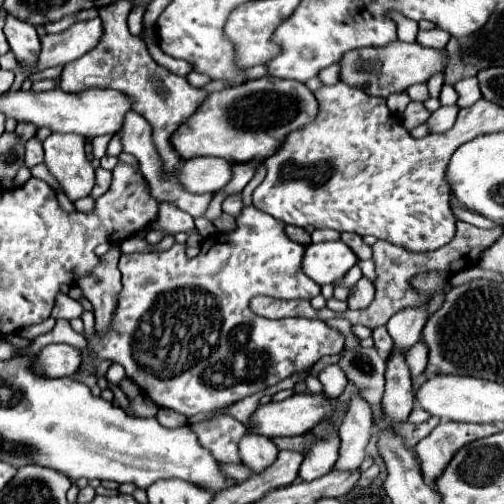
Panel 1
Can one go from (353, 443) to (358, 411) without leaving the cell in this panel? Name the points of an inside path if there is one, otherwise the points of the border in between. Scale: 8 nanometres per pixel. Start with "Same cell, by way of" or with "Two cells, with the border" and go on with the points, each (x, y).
Same cell, by way of (363, 434)

